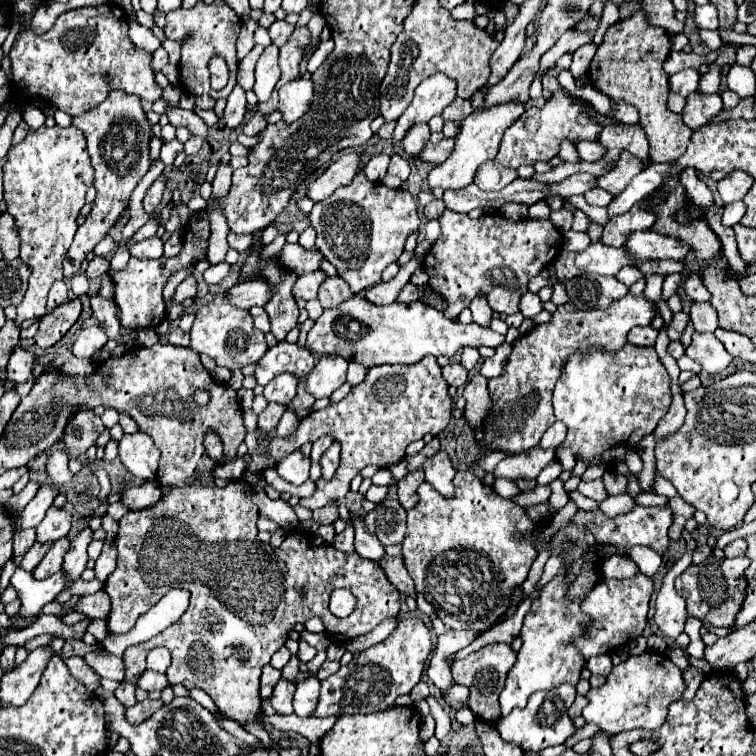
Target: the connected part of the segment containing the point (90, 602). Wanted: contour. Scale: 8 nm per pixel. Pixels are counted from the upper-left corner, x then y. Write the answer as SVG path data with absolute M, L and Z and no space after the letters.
M104 590L82 596L80 604L76 606L76 612L86 614L88 618L106 618L110 610L112 610L112 602L108 600L108 594Z

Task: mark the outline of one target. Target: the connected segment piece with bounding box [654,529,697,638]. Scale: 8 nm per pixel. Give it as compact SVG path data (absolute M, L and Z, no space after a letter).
M686 529L682 532L682 537L687 541L686 551L664 576L662 590L658 592L658 598L656 598L654 620L662 630L662 634L668 638L676 638L680 632L684 632L686 604L674 588L674 580L691 564L692 554L697 547L696 541Z

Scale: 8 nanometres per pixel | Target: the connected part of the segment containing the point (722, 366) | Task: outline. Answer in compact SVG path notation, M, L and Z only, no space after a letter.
M694 334L692 344L686 348L686 354L700 362L702 370L708 374L722 374L730 368L734 362L734 356L724 348L720 340L714 338L714 334Z

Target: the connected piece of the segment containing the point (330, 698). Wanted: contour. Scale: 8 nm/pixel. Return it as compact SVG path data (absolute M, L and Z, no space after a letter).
M406 618L398 622L394 632L384 642L360 652L360 656L348 666L340 666L336 674L322 680L320 702L312 716L324 718L342 714L372 714L394 706L398 696L408 694L420 682L430 652L430 632L422 620Z

